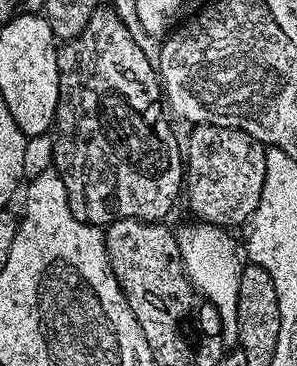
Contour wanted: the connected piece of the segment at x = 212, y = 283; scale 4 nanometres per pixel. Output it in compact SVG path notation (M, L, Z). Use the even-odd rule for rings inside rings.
M191 221L183 228L175 231L175 239L179 242L179 252L183 258L183 268L187 280L192 283L196 292L206 302L212 303L217 309L219 320L223 326L223 342L235 345L239 342L237 333L237 297L241 289L241 273L244 264L239 263L241 251L235 248L235 239L230 230L225 227L215 227L212 223Z

